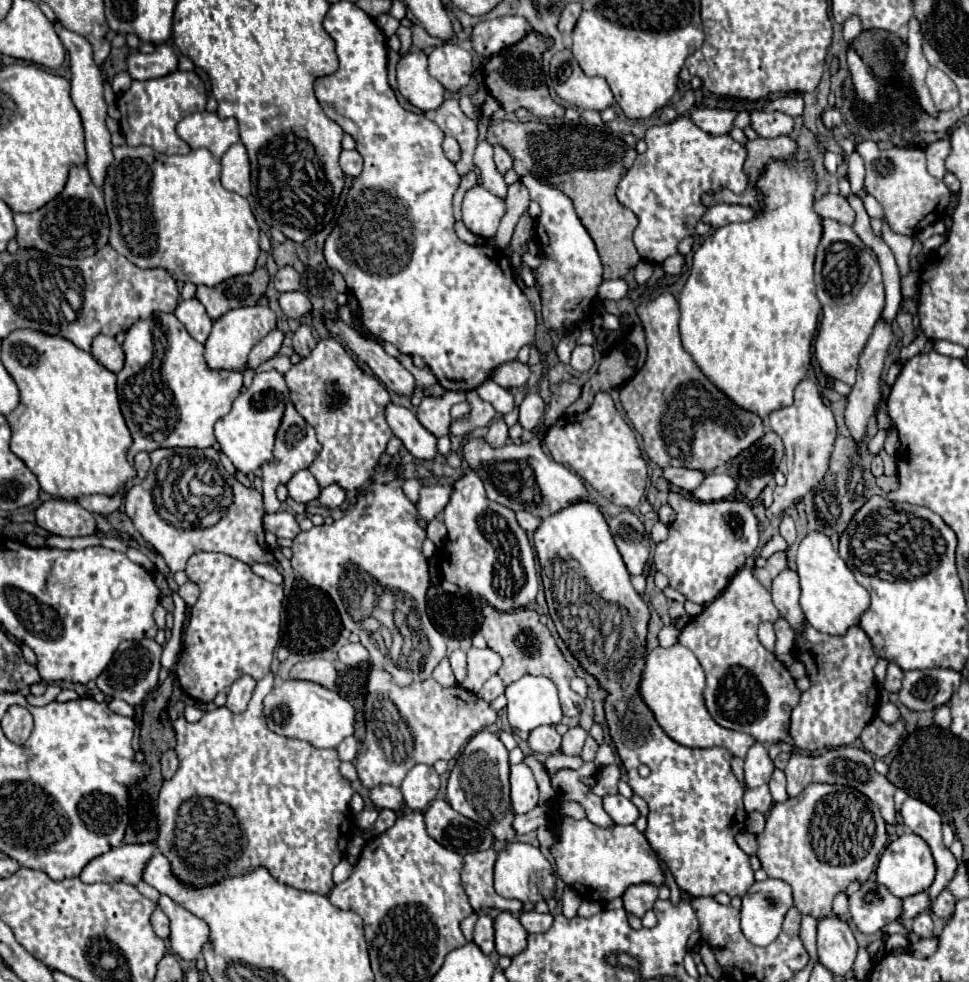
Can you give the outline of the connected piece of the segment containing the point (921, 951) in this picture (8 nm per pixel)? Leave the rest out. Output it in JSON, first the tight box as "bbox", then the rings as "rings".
{"bbox":[909,938,937,958],"rings":[[[929,938],[929,940],[915,940],[911,942],[909,946],[909,952],[915,956],[915,958],[927,958],[935,952],[937,948],[937,938]]]}

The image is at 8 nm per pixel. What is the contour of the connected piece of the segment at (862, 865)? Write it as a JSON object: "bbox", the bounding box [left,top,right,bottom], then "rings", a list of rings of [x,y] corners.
{"bbox":[757,784,889,920],"rings":[[[809,784],[797,798],[775,804],[767,816],[765,830],[757,836],[757,858],[771,878],[779,878],[793,888],[795,908],[801,914],[823,920],[831,914],[833,898],[851,882],[865,882],[877,868],[877,862],[889,842],[879,808],[859,790],[839,784]]]}

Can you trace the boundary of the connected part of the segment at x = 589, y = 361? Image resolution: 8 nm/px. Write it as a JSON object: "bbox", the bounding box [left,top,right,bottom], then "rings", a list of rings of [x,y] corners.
{"bbox":[571,346,593,372],"rings":[[[575,346],[571,354],[571,366],[577,372],[587,372],[593,366],[593,348],[591,346]]]}

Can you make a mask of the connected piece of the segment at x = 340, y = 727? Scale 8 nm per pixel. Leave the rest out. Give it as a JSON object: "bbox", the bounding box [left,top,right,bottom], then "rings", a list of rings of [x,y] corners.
{"bbox":[263,680,355,748],"rings":[[[281,680],[263,700],[263,714],[271,732],[285,738],[299,738],[315,748],[337,748],[343,738],[353,736],[355,708],[337,692],[309,680]]]}

